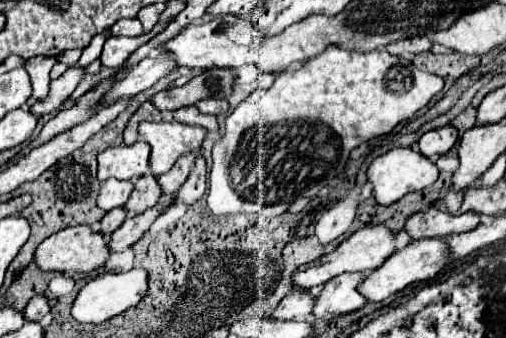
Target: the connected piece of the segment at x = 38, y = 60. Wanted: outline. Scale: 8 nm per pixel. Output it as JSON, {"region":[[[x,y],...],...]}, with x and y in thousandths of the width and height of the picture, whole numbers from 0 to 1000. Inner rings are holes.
{"region":[[[69,166],[49,183],[49,201],[57,201],[57,213],[61,213],[57,225],[61,225],[69,296],[89,296],[89,284],[97,278],[97,249],[101,249],[97,213],[109,183],[113,183],[113,172],[93,172],[93,166]]]}

